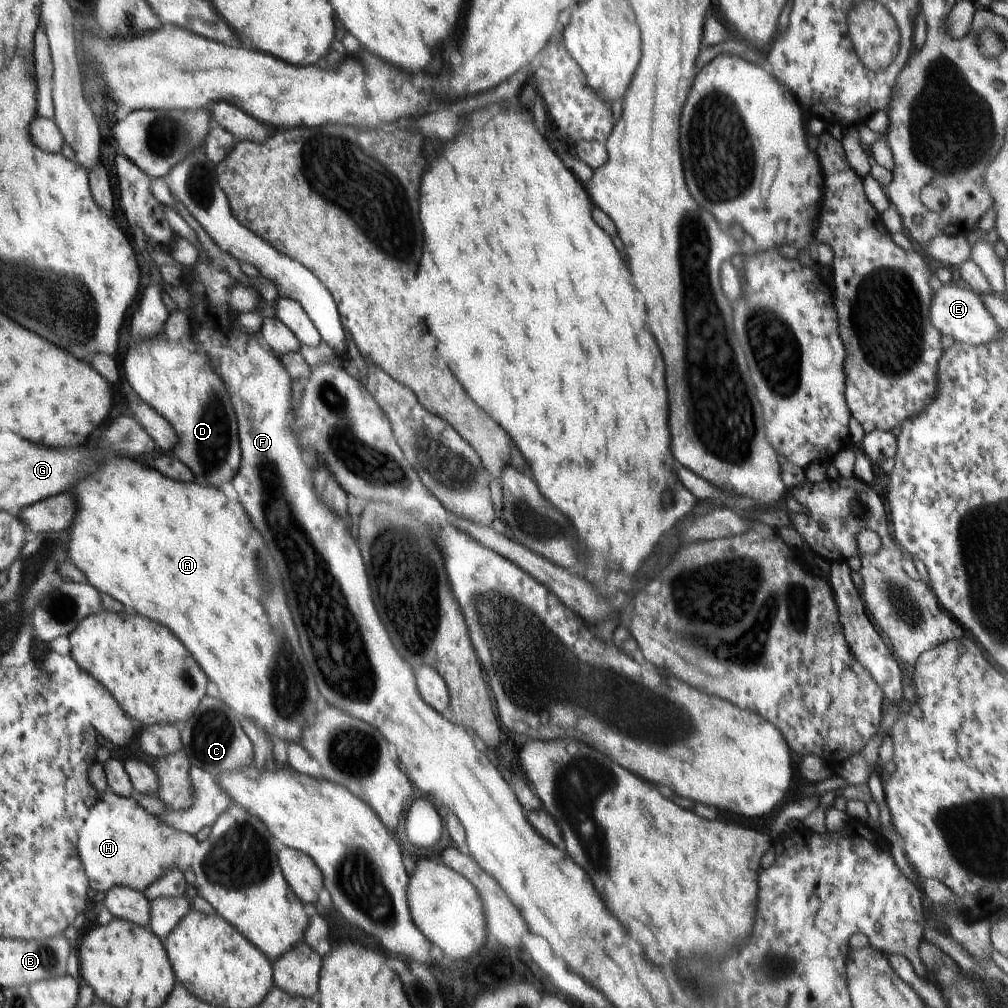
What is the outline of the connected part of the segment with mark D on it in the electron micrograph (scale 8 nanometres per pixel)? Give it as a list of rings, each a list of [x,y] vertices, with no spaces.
[[[162,330],[148,340],[135,342],[135,346],[130,348],[126,356],[124,374],[126,380],[130,382],[135,398],[142,400],[144,404],[149,404],[173,426],[178,436],[178,446],[172,450],[172,453],[182,461],[182,464],[190,468],[194,475],[194,482],[202,486],[218,488],[226,482],[231,482],[240,468],[242,453],[238,422],[224,382],[220,380],[218,372],[214,372],[214,368],[210,366],[208,356],[198,352],[198,348],[190,350],[188,337],[186,335],[170,338]]]

